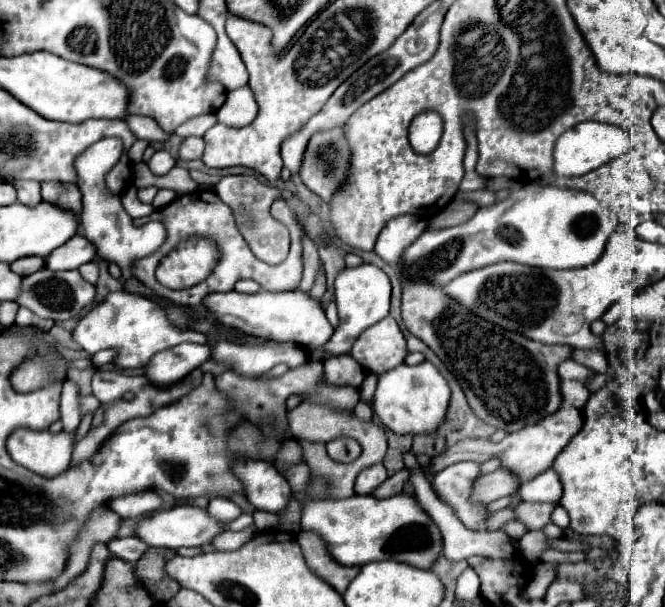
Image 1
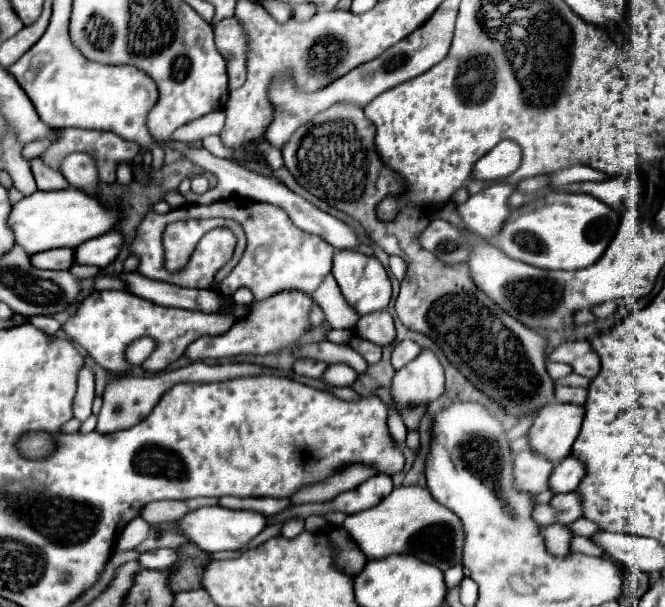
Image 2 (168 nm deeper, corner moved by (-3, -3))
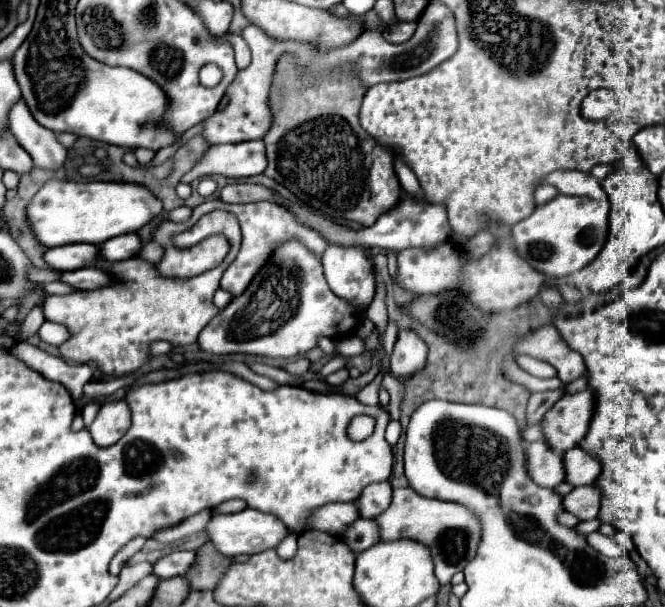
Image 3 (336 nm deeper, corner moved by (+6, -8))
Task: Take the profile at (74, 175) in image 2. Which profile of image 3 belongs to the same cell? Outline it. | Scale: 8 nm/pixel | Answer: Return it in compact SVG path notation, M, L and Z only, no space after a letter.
M23 99L13 105L9 121L11 121L11 133L15 135L19 145L31 155L35 167L43 167L45 171L57 171L65 165L67 149L59 145L53 131L41 127L33 119Z

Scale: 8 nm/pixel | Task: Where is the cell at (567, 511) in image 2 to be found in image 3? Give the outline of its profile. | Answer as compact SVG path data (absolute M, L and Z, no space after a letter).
M595 485L575 487L571 493L563 497L563 509L573 513L579 521L591 521L597 517L599 511L599 491Z

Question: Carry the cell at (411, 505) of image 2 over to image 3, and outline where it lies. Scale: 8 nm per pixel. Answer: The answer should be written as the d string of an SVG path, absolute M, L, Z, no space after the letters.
M411 487L393 489L389 509L383 511L383 515L377 515L375 523L379 527L379 541L415 539L417 543L423 543L431 551L435 561L435 575L441 585L449 585L449 579L457 571L463 571L463 567L473 559L481 539L481 525L469 509L457 503L421 497Z

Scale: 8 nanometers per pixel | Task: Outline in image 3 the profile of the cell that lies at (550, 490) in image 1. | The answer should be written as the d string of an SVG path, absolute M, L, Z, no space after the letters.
M573 447L563 455L563 465L565 465L565 481L571 483L573 487L595 483L601 471L599 461L579 447Z

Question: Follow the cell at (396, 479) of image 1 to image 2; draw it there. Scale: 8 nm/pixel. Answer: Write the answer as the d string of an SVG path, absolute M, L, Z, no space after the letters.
M580 404L544 406L530 428L532 450L548 454L552 462L564 460L570 454L572 444L580 434L582 420L584 420L584 406Z

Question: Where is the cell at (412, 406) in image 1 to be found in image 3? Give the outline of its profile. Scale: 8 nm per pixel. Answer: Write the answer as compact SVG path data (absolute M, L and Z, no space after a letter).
M401 331L391 357L391 371L397 377L417 375L427 365L427 345L413 333Z

